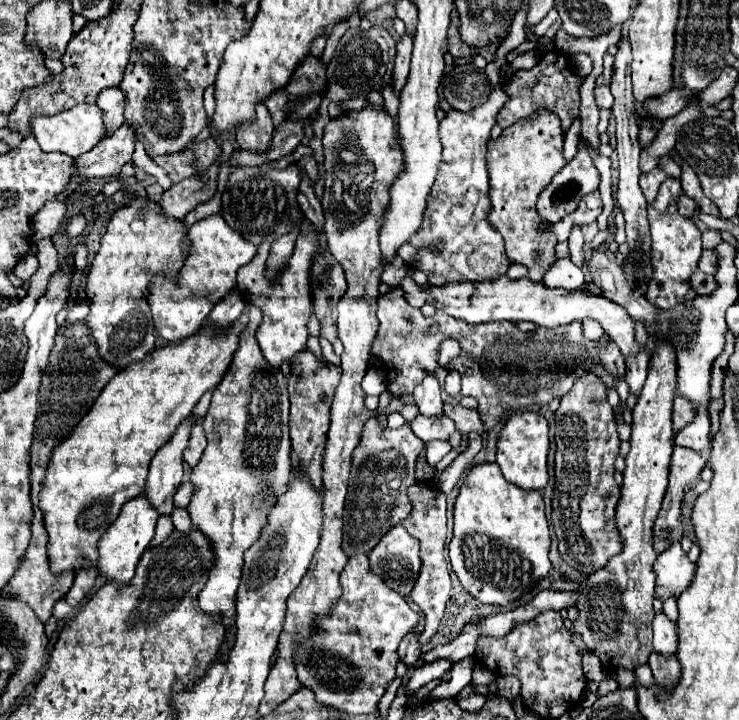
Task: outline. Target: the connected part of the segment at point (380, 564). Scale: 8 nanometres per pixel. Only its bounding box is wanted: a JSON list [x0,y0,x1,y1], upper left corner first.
[370,524,420,596]

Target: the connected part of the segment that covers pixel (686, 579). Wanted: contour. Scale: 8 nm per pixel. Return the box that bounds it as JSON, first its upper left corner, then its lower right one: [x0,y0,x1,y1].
[654,542,696,600]

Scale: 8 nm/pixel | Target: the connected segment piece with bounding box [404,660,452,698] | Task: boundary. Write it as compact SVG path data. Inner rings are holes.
M436 660L436 662L432 662L432 664L424 664L424 666L416 668L414 674L412 674L412 678L410 678L410 682L408 682L406 688L404 688L404 696L408 698L408 696L412 696L418 688L422 688L424 684L428 684L428 682L432 682L432 680L440 680L442 674L444 674L446 670L450 670L450 666L452 666L452 664L450 664L448 660Z

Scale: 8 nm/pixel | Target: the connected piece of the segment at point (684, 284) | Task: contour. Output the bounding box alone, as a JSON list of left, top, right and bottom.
[646,178,702,310]

